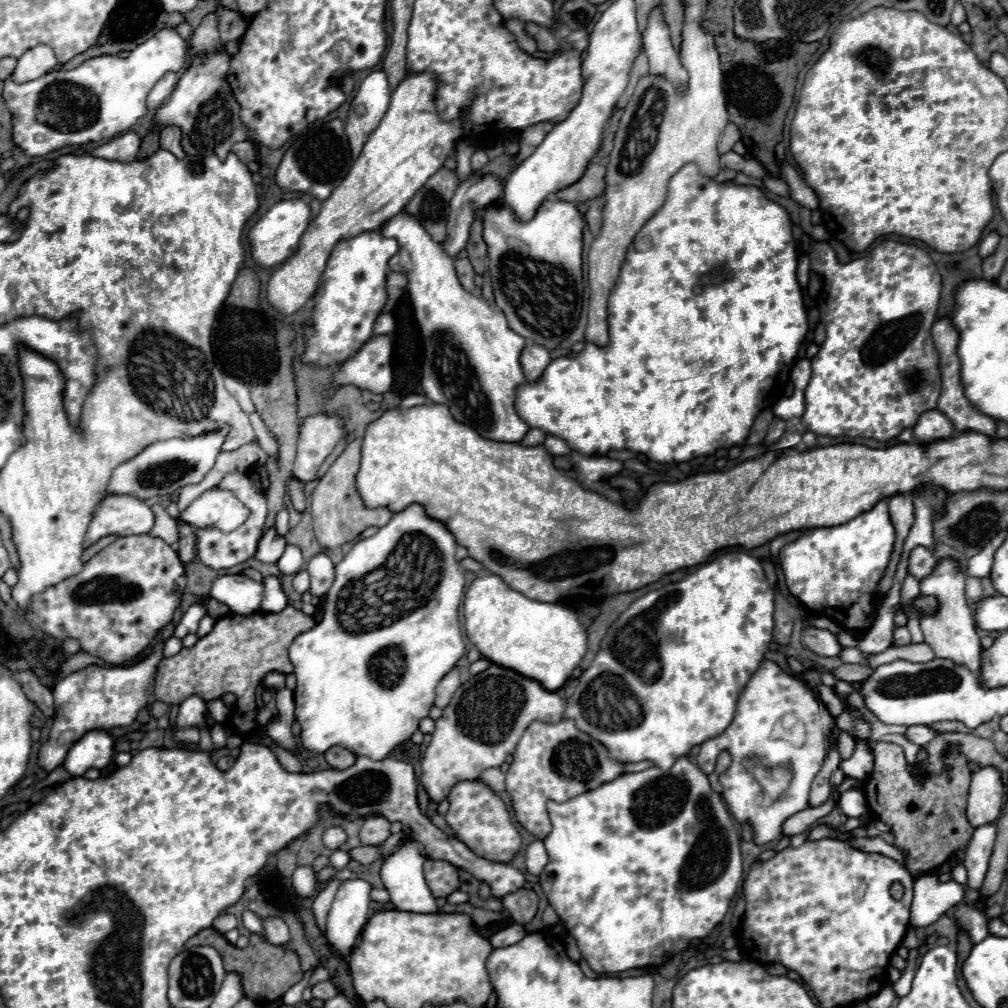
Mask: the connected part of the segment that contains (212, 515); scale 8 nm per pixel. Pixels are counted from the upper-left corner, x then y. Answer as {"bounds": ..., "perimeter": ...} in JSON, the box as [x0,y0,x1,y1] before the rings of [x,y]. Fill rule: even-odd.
{"bounds":[181,488,251,532],"perimeter":[[[213,488],[213,490],[203,492],[199,498],[195,498],[189,504],[189,508],[181,514],[181,520],[195,528],[217,528],[221,532],[233,532],[247,520],[249,514],[251,514],[249,508],[241,504],[239,498],[235,498],[235,492],[227,492],[225,488]]]}

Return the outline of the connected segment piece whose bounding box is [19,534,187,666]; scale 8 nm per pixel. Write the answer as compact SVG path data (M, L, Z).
M149 534L139 536L123 536L97 552L79 574L47 588L39 596L31 596L25 610L19 610L23 618L31 624L37 624L47 636L57 640L73 638L79 642L81 652L103 658L107 664L123 666L129 660L137 658L153 638L173 620L175 610L181 604L183 590L187 586L185 568L177 556L177 552L161 538L153 538Z

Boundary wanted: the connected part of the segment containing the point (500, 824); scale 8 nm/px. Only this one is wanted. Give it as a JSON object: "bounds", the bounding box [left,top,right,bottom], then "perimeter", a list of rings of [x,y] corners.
{"bounds":[445,780,521,862],"perimeter":[[[465,780],[453,786],[449,794],[449,810],[445,814],[447,824],[455,830],[457,838],[465,842],[477,856],[493,862],[509,862],[521,848],[521,836],[515,830],[505,802],[485,784]]]}

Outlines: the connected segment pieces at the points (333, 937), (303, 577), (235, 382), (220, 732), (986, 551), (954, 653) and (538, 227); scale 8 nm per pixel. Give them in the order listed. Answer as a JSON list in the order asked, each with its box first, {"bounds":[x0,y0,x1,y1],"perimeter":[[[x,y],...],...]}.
[{"bounds":[327,880,371,956],"perimeter":[[[347,880],[337,890],[327,916],[327,942],[341,954],[349,956],[369,914],[371,884],[365,880]]]},{"bounds":[293,570,309,594],"perimeter":[[[301,570],[301,572],[295,574],[295,578],[293,578],[293,588],[295,588],[299,594],[309,592],[309,572],[307,572],[307,570]]]},{"bounds":[225,376,255,414],"perimeter":[[[229,376],[227,378],[227,382],[225,382],[225,386],[227,386],[227,390],[237,398],[237,402],[241,404],[241,408],[249,414],[249,412],[253,412],[255,410],[255,406],[253,406],[253,400],[251,400],[251,394],[249,394],[249,390],[247,390],[247,386],[239,380],[239,378],[233,378],[233,376]]]},{"bounds":[210,724,227,749],"perimeter":[[[215,724],[210,729],[210,735],[215,749],[220,749],[226,746],[227,733],[221,724]]]},{"bounds":[967,530,1007,578],"perimeter":[[[1007,530],[999,532],[991,542],[987,542],[987,546],[985,546],[979,554],[975,554],[973,558],[969,558],[969,570],[967,570],[967,572],[969,572],[971,576],[975,576],[975,578],[989,576],[991,566],[993,566],[993,554],[995,554],[995,550],[1003,544],[1005,536],[1007,536]]]},{"bounds":[921,560,983,674],"perimeter":[[[939,560],[933,574],[927,576],[925,580],[921,580],[921,594],[923,596],[931,594],[931,596],[939,598],[937,614],[921,616],[921,632],[925,636],[925,644],[929,644],[931,650],[935,652],[935,658],[947,658],[947,660],[951,660],[955,664],[963,664],[971,672],[979,674],[983,646],[981,646],[981,638],[975,630],[973,614],[965,600],[965,574],[957,568],[957,564],[953,560]]]},{"bounds":[479,200,583,350],"perimeter":[[[545,200],[531,222],[519,222],[503,202],[489,204],[479,218],[485,226],[495,304],[507,316],[513,332],[555,350],[575,330],[581,312],[583,216],[573,202]]]}]

